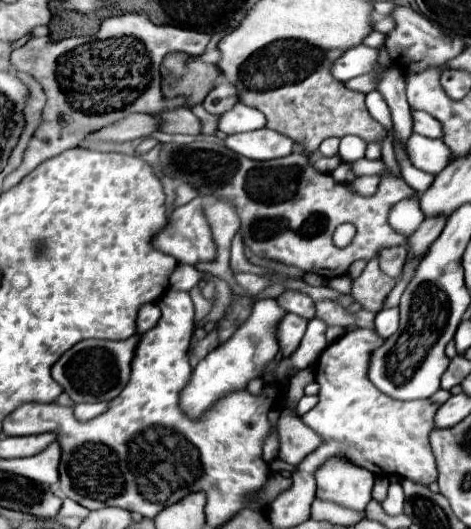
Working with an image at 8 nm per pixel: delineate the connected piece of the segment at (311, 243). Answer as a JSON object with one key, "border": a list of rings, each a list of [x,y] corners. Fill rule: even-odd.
{"border":[[[192,141],[188,145],[174,145],[166,143],[160,149],[160,165],[164,169],[164,175],[190,183],[194,185],[200,195],[210,195],[216,199],[230,199],[234,203],[238,217],[242,221],[240,235],[244,239],[244,245],[258,257],[262,259],[272,259],[280,261],[284,265],[292,265],[302,269],[304,273],[320,273],[324,279],[332,279],[338,275],[344,275],[348,267],[356,259],[372,259],[382,247],[392,247],[392,245],[406,245],[406,237],[394,231],[388,223],[388,213],[390,209],[410,197],[418,197],[418,193],[398,175],[392,171],[386,171],[380,175],[378,192],[371,197],[360,196],[352,191],[349,183],[336,183],[332,175],[324,175],[316,171],[306,155],[292,153],[282,159],[270,159],[270,161],[254,161],[246,159],[234,151],[230,151],[224,143],[208,143],[208,141]],[[342,223],[352,223],[356,227],[354,241],[340,249],[334,245],[332,235],[334,229]]]}

